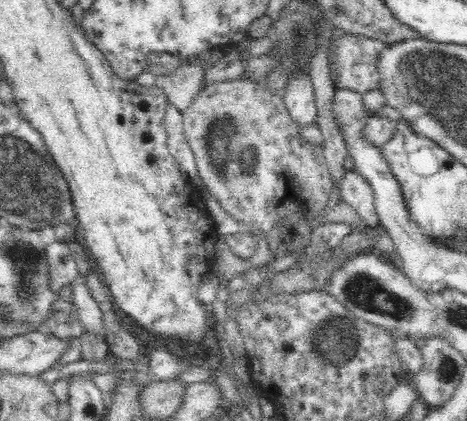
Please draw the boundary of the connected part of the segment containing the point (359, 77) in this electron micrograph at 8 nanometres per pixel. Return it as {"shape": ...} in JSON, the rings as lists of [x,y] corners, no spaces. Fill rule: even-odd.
{"shape":[[[341,34],[333,42],[332,66],[336,90],[349,90],[364,94],[379,88],[374,68],[376,50],[372,38],[359,34]]]}

